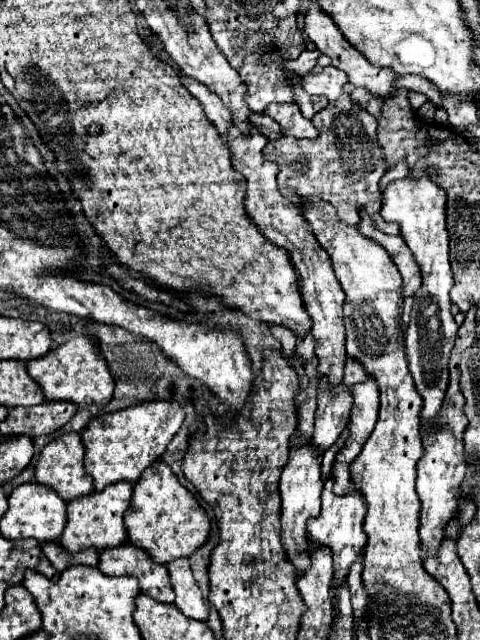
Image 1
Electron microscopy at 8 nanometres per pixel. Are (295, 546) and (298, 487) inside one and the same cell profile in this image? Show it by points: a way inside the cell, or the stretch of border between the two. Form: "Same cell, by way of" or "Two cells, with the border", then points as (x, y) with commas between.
Same cell, by way of (290, 542), (289, 524)

